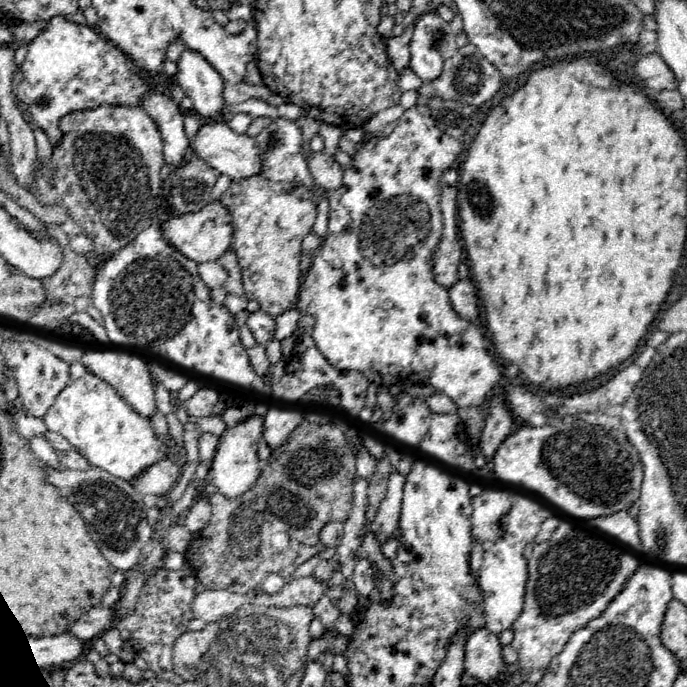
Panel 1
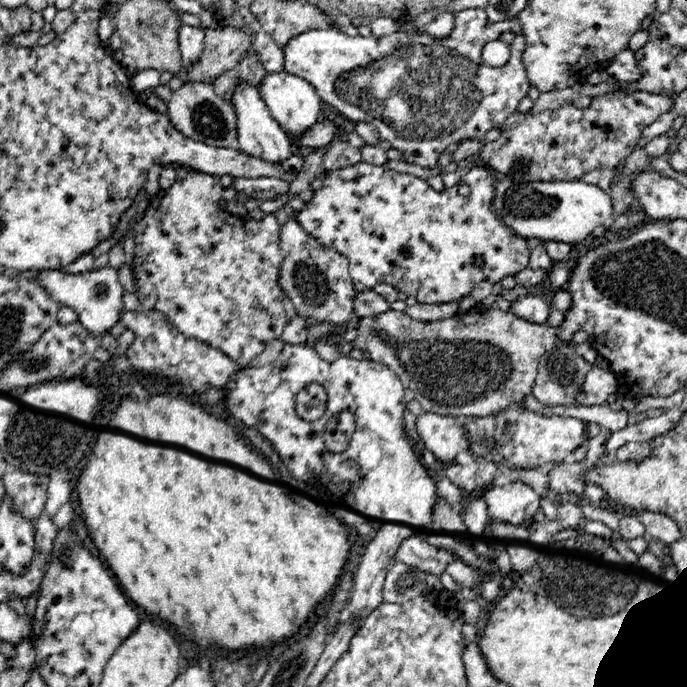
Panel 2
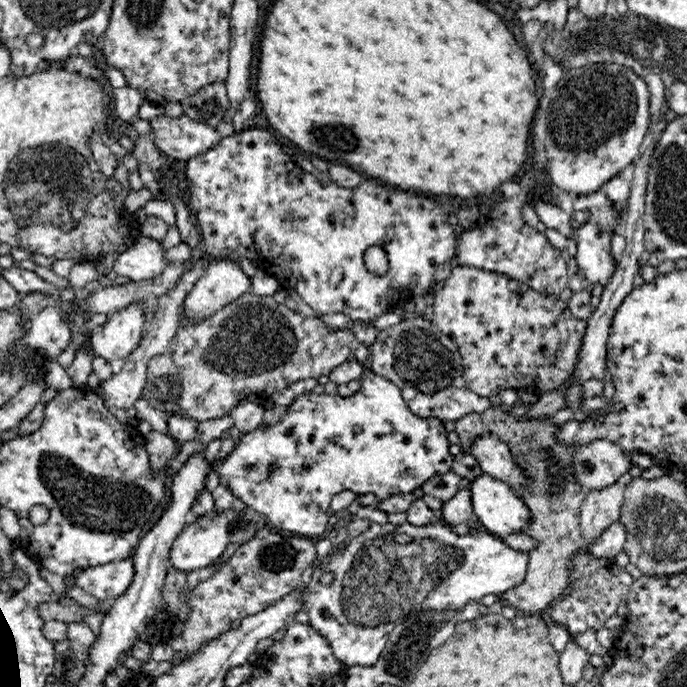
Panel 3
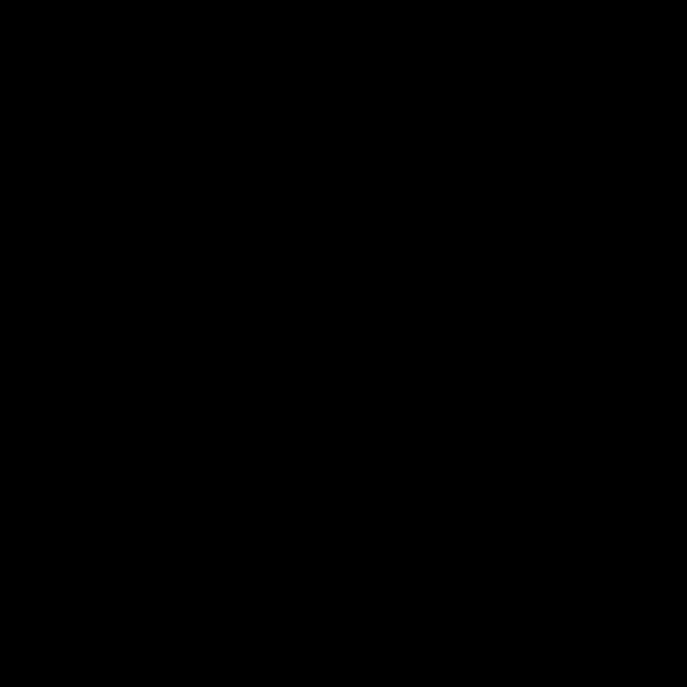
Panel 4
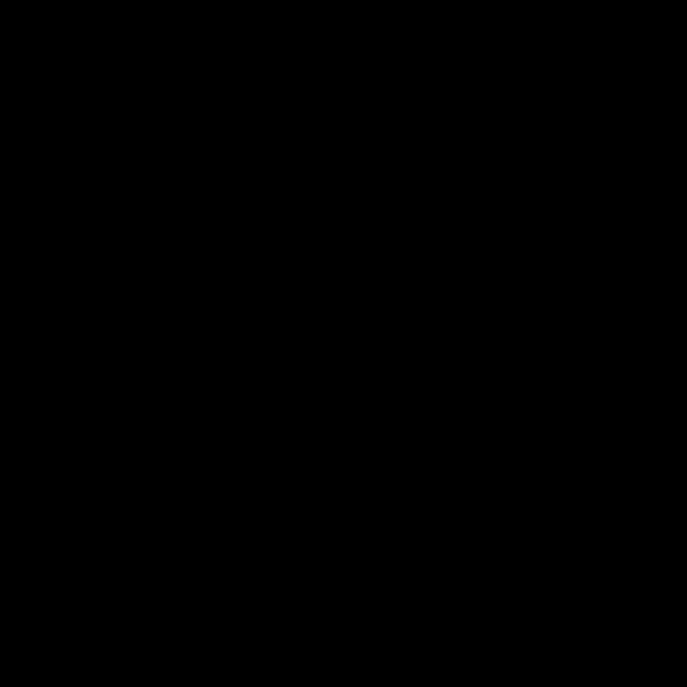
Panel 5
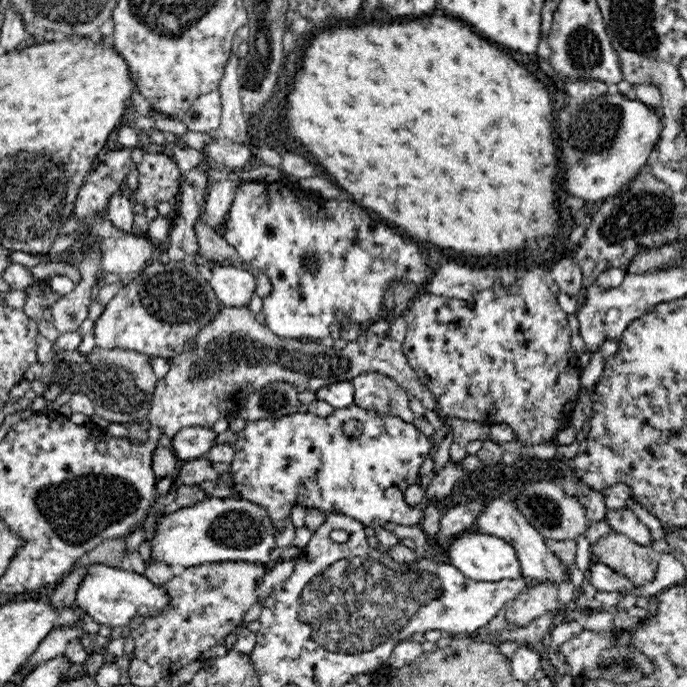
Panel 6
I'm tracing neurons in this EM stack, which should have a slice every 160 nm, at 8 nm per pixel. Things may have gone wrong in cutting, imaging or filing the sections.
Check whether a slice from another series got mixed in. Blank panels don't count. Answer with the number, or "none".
none

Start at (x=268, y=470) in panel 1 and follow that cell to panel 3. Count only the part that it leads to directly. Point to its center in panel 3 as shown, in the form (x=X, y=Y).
(x=551, y=492)

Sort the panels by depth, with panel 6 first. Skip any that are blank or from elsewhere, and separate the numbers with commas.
6, 2, 3, 1

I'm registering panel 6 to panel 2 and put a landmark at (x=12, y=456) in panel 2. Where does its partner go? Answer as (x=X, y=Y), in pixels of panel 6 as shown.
(x=605, y=102)

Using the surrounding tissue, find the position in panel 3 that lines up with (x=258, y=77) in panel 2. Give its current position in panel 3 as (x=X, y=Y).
(x=555, y=528)

